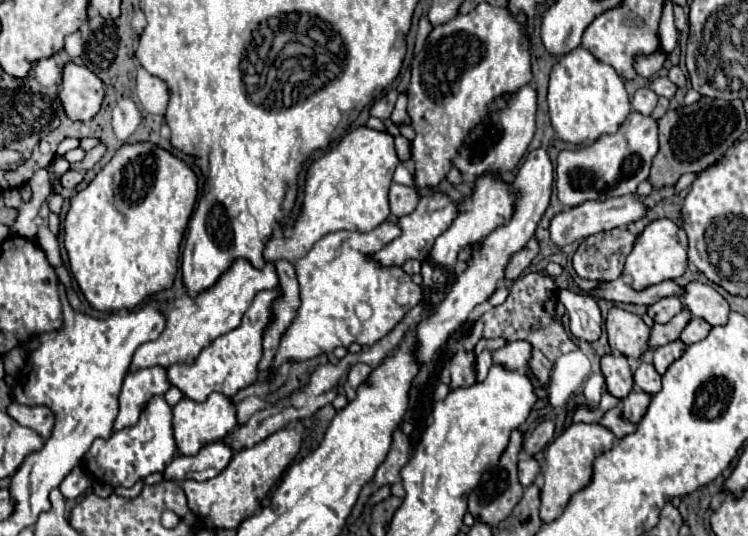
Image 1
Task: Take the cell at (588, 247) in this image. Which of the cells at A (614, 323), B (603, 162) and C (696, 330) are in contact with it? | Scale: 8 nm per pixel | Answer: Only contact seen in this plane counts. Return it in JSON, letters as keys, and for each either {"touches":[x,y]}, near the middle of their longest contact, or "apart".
{"A":"apart","B":"apart","C":"apart"}

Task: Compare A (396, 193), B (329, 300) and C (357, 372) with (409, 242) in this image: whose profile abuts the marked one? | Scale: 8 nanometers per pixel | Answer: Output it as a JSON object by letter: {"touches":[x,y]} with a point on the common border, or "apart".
{"A":{"touches":[410,212]},"B":{"touches":[387,244]},"C":"apart"}

